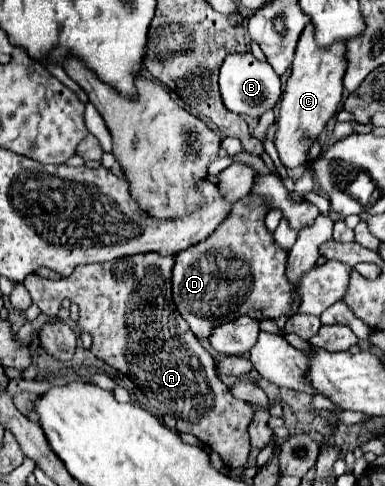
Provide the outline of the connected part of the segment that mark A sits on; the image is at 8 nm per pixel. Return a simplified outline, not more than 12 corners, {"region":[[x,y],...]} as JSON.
{"region":[[173,257],[29,275],[69,299],[91,353],[209,445],[247,463],[253,407],[177,313]]}

